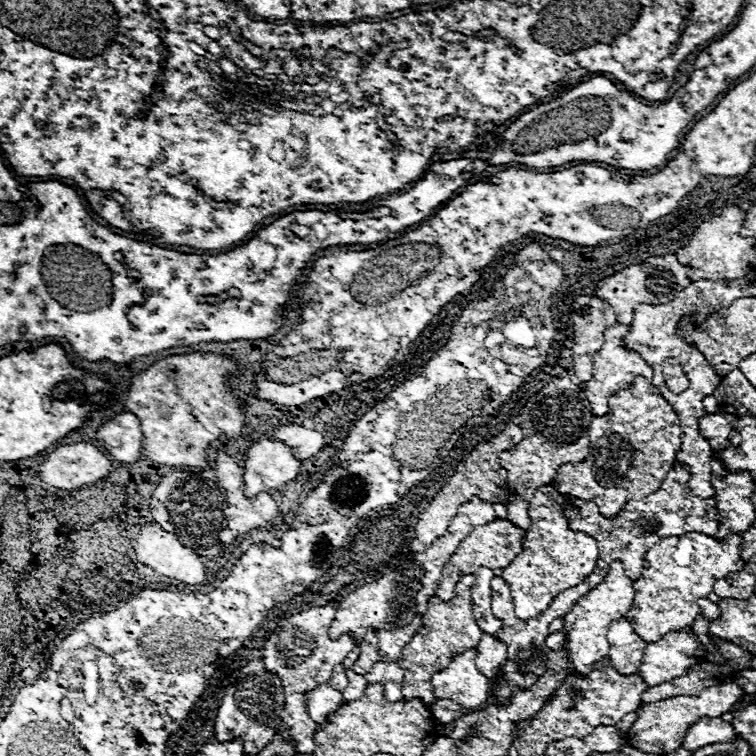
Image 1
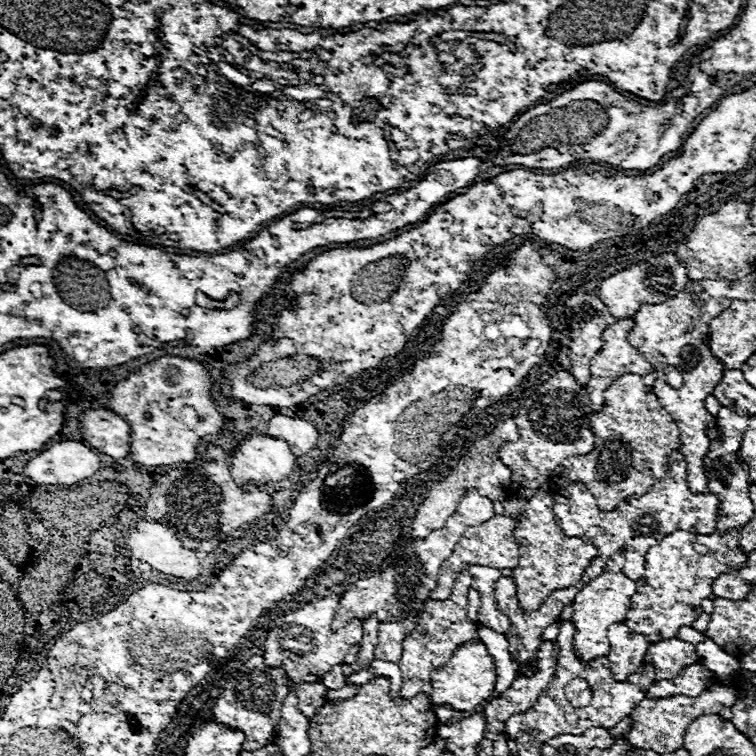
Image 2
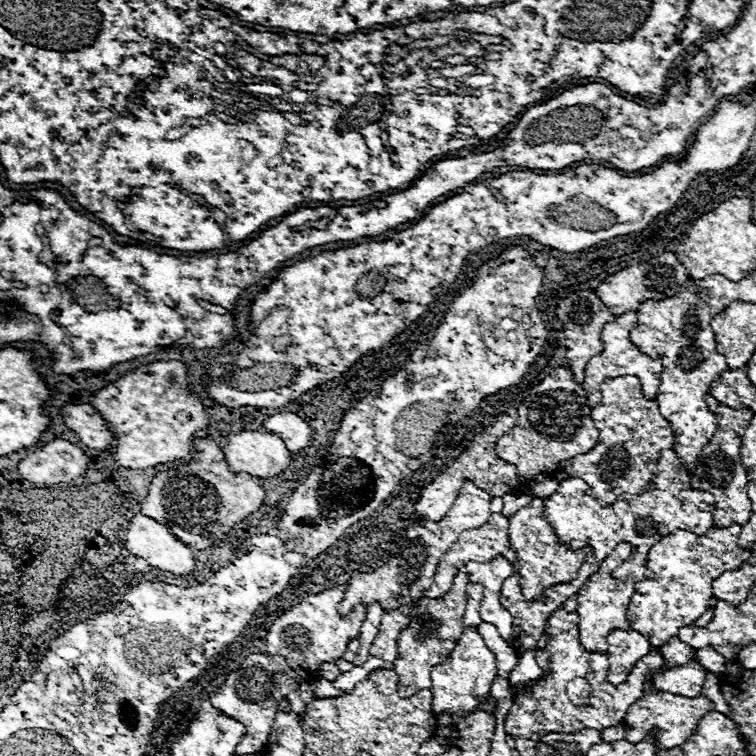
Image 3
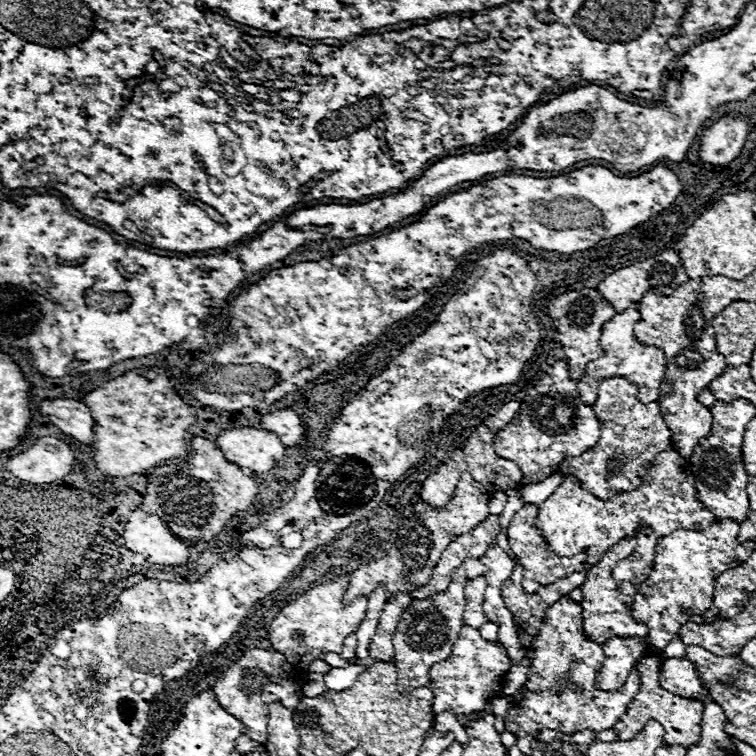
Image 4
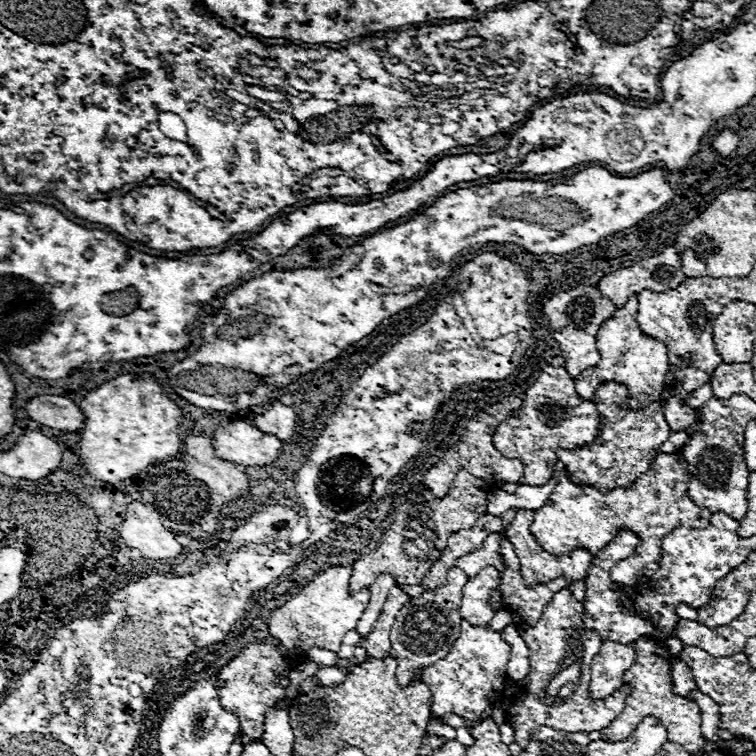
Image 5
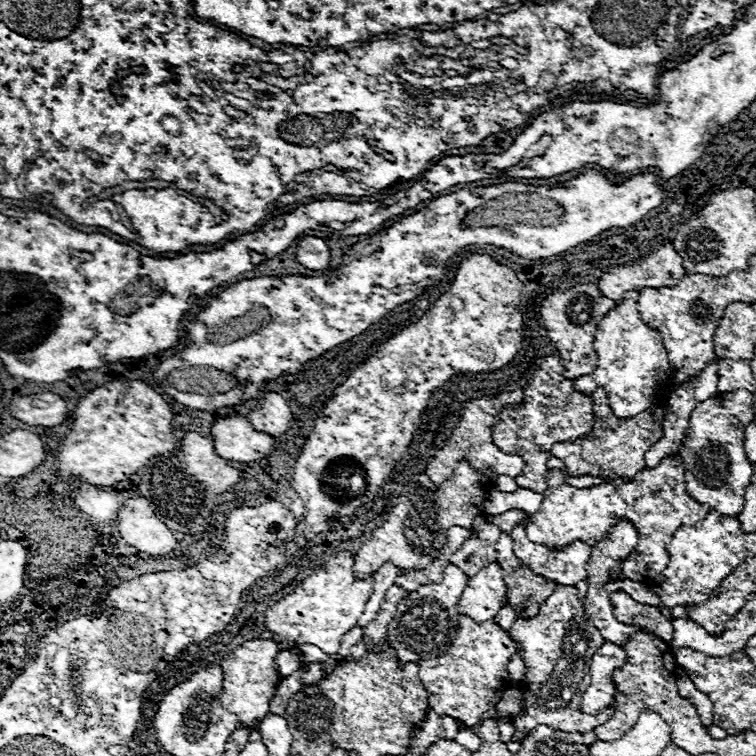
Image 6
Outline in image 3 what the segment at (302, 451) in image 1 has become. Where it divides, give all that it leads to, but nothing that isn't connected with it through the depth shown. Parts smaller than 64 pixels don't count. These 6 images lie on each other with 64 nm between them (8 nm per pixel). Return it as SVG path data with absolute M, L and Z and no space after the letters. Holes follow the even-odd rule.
M278 412L264 420L264 428L276 436L280 436L290 452L304 450L312 440L310 426L292 412Z

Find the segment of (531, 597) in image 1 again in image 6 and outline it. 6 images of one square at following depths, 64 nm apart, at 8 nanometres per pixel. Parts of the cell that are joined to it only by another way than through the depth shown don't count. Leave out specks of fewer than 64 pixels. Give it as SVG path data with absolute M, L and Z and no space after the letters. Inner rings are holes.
M529 518L522 520L509 532L513 540L513 550L516 552L516 556L520 558L520 562L526 564L526 566L528 566L530 570L534 570L536 574L544 576L546 580L552 580L552 582L562 584L562 586L574 586L578 580L586 580L587 572L584 566L586 566L592 548L585 542L572 542L572 546L568 546L568 548L562 550L562 552L550 552L546 546L534 544L534 542L528 540L524 529L526 528L527 520L529 520Z

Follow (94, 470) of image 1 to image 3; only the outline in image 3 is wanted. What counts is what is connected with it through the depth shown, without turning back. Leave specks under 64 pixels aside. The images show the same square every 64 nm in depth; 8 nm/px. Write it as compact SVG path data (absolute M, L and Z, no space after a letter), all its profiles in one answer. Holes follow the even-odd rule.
M50 440L18 462L18 474L32 484L60 484L84 474L88 462L78 446L66 440Z

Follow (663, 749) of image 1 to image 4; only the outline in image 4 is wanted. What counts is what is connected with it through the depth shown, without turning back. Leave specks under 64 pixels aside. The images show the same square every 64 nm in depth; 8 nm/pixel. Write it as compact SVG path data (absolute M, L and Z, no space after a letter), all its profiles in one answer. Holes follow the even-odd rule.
M648 650L644 654L644 658L640 658L640 662L636 662L636 672L640 678L640 690L636 694L636 698L632 698L624 718L620 718L620 722L616 722L616 726L612 726L612 730L616 732L618 740L630 740L634 738L644 724L654 718L660 724L664 724L664 744L680 744L684 748L690 748L696 744L696 740L700 740L700 720L702 720L702 702L698 700L690 700L690 698L680 698L674 694L668 694L668 690L664 690L660 686L660 672L662 672L662 662L660 658L654 654L654 650Z

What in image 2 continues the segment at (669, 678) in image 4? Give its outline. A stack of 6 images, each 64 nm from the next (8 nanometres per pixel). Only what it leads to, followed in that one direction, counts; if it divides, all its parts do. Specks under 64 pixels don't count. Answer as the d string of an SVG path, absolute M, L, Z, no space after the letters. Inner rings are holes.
M696 662L696 664L680 670L680 674L676 678L652 682L646 696L648 698L666 698L666 696L676 696L676 694L700 696L710 682L714 684L716 676L708 668L704 668L702 664Z

